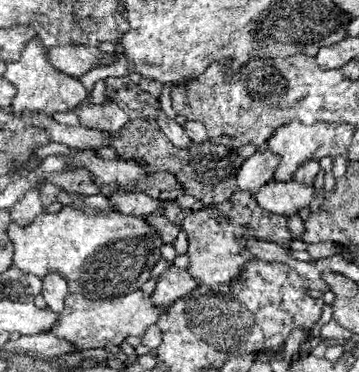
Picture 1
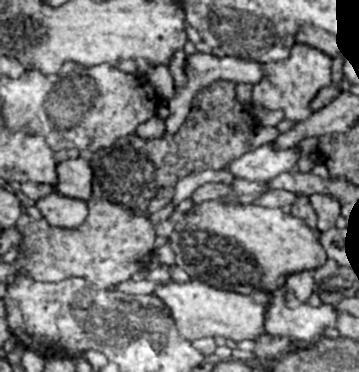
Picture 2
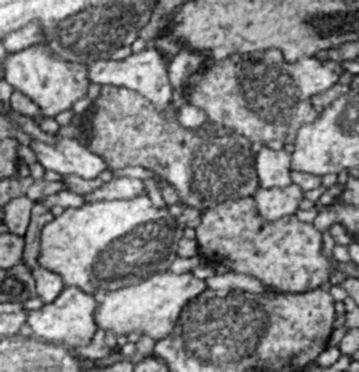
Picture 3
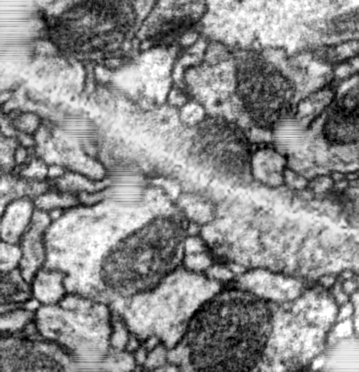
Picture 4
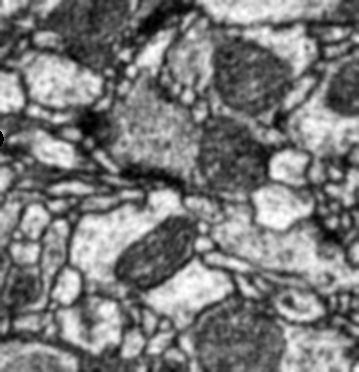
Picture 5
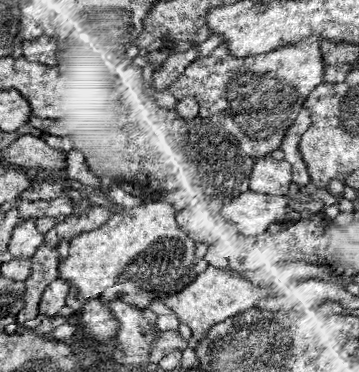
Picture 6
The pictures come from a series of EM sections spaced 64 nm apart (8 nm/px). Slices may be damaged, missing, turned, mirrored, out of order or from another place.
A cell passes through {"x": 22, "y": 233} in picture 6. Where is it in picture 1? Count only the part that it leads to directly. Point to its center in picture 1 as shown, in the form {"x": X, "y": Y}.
{"x": 23, "y": 213}

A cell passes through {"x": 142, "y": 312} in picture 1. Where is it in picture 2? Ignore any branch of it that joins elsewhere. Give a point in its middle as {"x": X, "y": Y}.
{"x": 199, "y": 312}

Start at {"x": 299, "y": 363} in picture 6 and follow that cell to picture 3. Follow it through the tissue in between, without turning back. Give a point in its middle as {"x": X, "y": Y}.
{"x": 219, "y": 334}

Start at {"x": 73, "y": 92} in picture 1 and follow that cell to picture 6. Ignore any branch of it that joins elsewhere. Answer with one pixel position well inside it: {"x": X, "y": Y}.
{"x": 52, "y": 96}

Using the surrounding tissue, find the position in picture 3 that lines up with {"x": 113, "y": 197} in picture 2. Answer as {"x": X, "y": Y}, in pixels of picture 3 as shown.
{"x": 231, "y": 190}

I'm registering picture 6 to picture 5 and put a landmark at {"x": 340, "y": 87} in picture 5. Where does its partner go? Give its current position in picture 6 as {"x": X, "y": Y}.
{"x": 344, "y": 113}

